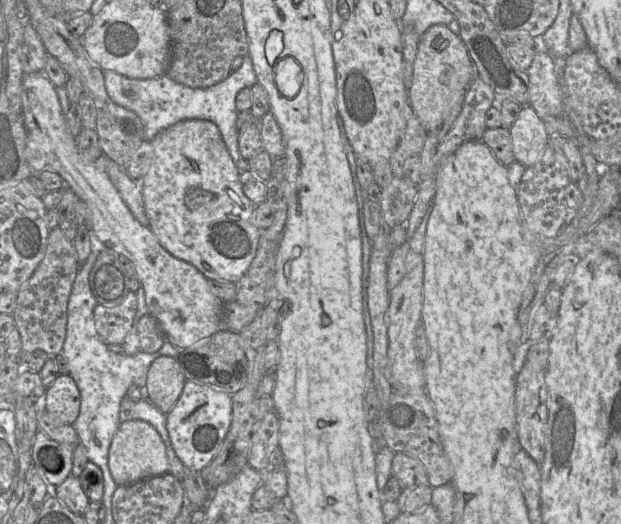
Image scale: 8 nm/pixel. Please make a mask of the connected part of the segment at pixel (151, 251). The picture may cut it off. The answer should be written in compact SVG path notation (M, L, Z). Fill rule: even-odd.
M43 73L24 75L22 82L22 109L27 129L26 160L34 174L42 171L58 173L66 187L69 187L90 209L92 231L97 238L114 252L126 256L132 261L136 277L145 292L146 306L158 322L165 338L178 349L184 349L199 343L213 335L223 326L223 302L215 296L209 286L208 279L193 265L172 256L159 243L149 227L144 227L133 216L120 193L112 183L101 164L85 162L79 153L76 139L70 134L58 100L56 88Z

